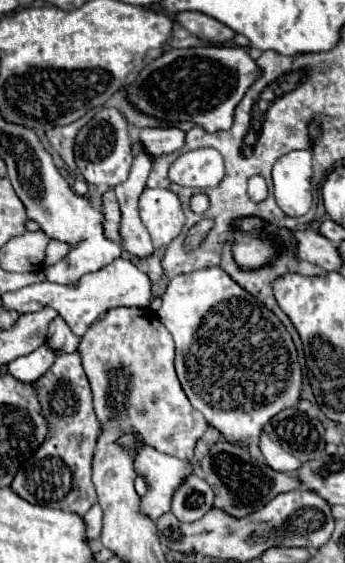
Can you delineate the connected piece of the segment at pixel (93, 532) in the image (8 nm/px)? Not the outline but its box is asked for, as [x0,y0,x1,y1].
[84,505,102,543]

